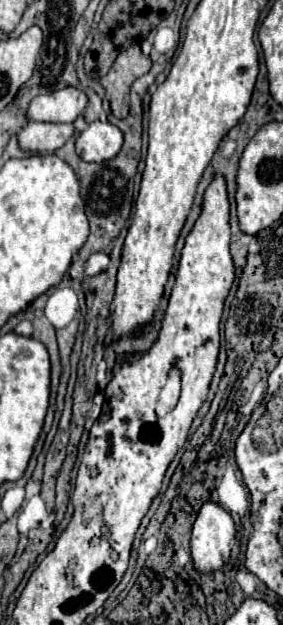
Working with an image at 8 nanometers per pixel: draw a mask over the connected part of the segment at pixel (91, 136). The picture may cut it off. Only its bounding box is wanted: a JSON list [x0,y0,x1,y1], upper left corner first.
[77,121,123,163]

